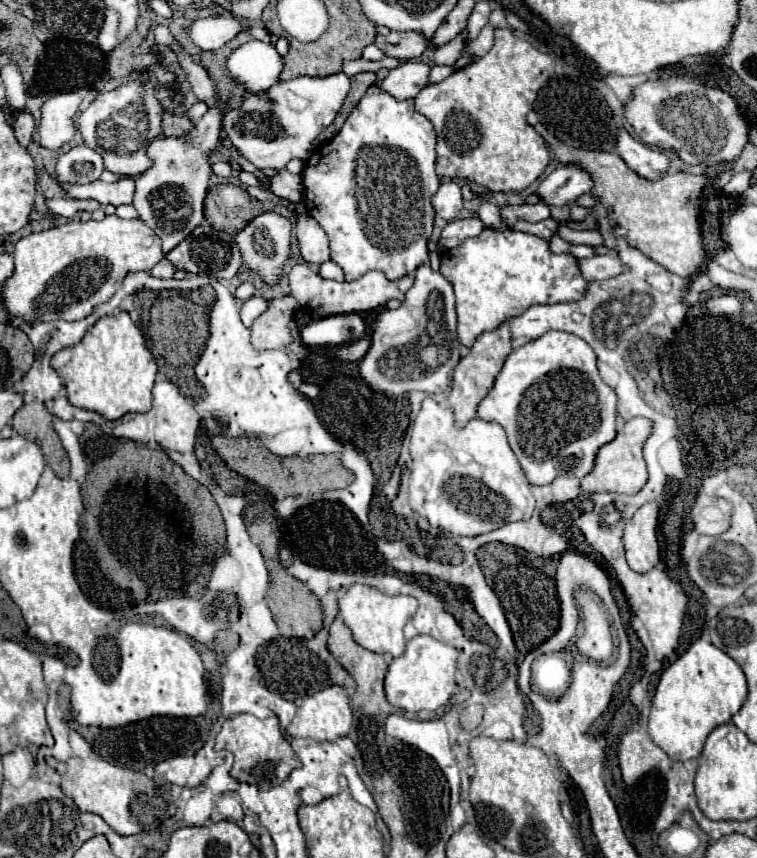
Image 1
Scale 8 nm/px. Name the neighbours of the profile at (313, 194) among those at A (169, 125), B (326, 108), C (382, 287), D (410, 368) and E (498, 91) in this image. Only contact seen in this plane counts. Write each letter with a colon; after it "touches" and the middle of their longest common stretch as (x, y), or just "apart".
A: apart
B: touches (311, 154)
C: touches (370, 271)
D: touches (418, 267)
E: touches (436, 137)

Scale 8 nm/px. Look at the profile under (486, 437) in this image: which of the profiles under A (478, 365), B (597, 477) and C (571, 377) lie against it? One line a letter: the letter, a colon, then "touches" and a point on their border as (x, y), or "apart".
A: touches (455, 419)
B: apart
C: touches (507, 441)

